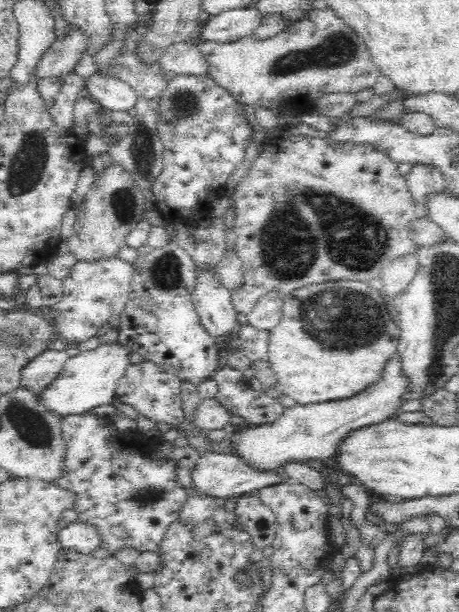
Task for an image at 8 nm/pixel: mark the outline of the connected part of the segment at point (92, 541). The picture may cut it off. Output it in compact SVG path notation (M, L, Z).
M77 521L69 523L65 529L60 529L58 540L61 547L81 554L91 554L101 545L101 538L91 525Z

